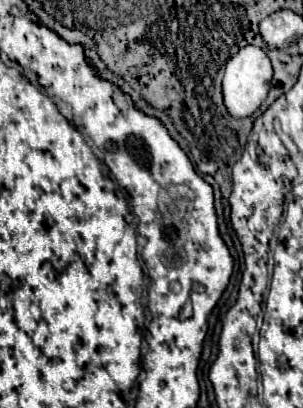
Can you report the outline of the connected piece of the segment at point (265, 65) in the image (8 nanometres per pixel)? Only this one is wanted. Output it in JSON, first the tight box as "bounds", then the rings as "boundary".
{"bounds":[222,44,274,118],"boundary":[[[248,44],[248,46],[240,48],[240,52],[236,56],[232,56],[232,60],[228,60],[226,74],[224,74],[224,80],[222,80],[222,92],[224,92],[226,110],[232,116],[238,116],[238,118],[252,116],[268,96],[272,74],[274,72],[272,72],[270,58],[260,46]]]}

